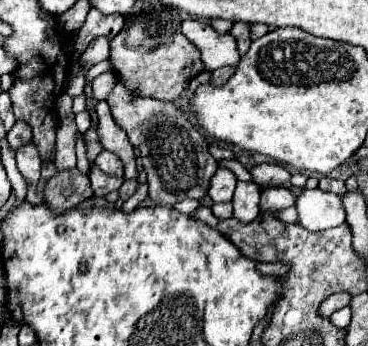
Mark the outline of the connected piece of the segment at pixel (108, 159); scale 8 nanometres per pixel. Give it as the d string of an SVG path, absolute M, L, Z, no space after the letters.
M103 150L97 158L95 158L95 164L109 176L115 176L115 178L123 178L123 164L121 160L113 154L113 152L107 152Z

